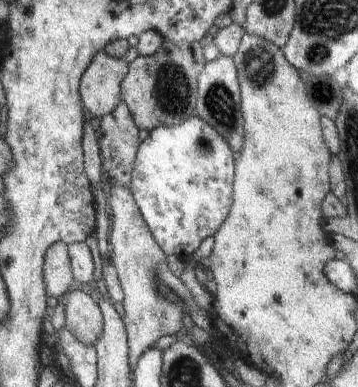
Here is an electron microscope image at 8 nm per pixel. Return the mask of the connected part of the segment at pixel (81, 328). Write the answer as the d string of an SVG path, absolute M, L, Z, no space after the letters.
M70 289L67 294L63 300L66 327L80 343L96 347L104 329L104 319L98 303L83 290Z

